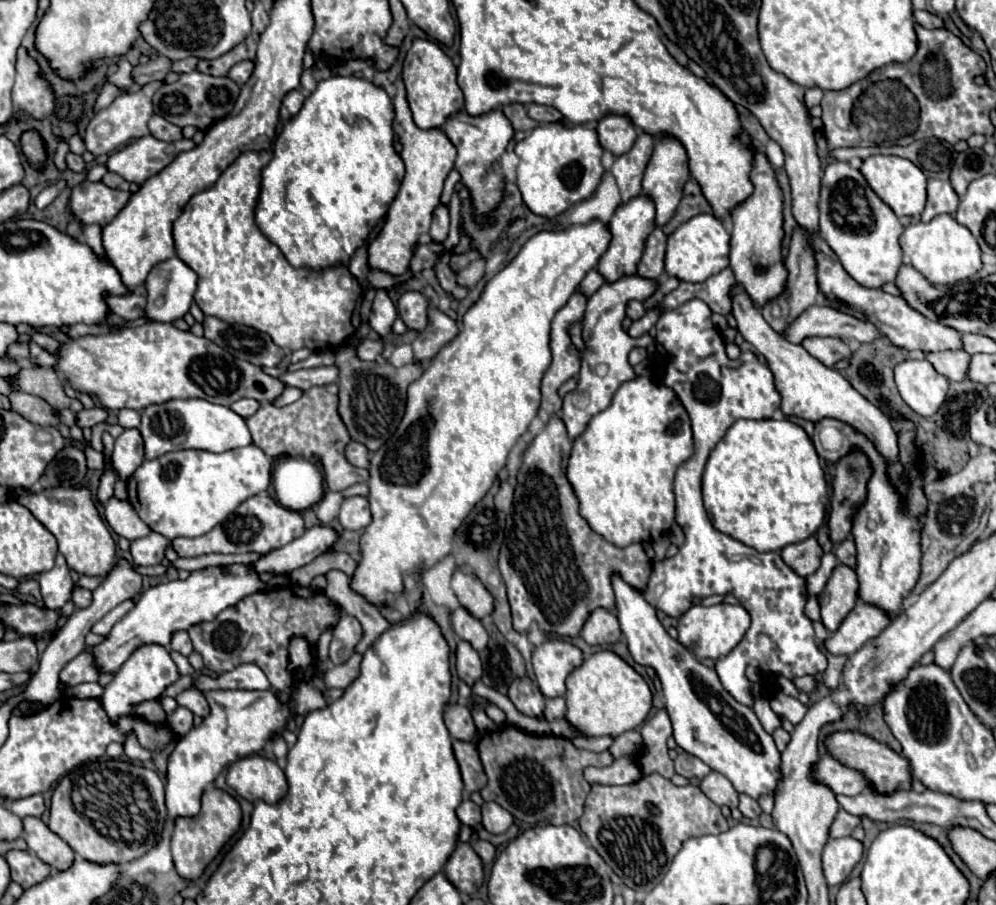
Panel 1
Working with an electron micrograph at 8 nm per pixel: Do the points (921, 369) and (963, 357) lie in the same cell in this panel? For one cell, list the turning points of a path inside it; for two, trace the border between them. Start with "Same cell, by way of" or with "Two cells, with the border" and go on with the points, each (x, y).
Two cells, with the border (922, 357), (924, 359), (927, 359), (932, 364), (932, 367), (935, 368), (935, 370), (939, 374), (946, 376), (950, 383)

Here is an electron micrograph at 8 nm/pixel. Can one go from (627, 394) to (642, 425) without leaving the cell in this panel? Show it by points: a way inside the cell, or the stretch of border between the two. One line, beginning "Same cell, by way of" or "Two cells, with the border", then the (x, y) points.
Same cell, by way of (628, 406), (645, 416)

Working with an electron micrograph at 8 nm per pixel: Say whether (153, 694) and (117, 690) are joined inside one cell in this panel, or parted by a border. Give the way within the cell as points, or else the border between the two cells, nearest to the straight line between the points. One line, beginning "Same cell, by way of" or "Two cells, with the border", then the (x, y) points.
Same cell, by way of (136, 670)

